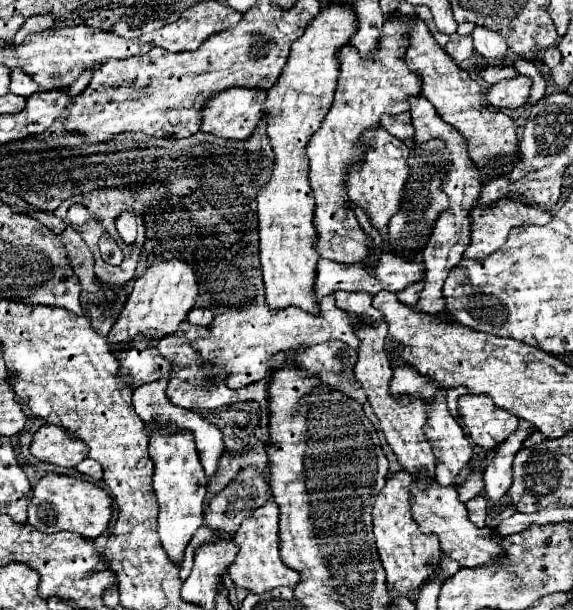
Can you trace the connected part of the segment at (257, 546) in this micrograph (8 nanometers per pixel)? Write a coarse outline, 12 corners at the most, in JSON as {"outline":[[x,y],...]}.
{"outline":[[278,505],[252,511],[234,533],[228,573],[250,593],[294,589],[280,559]]}

